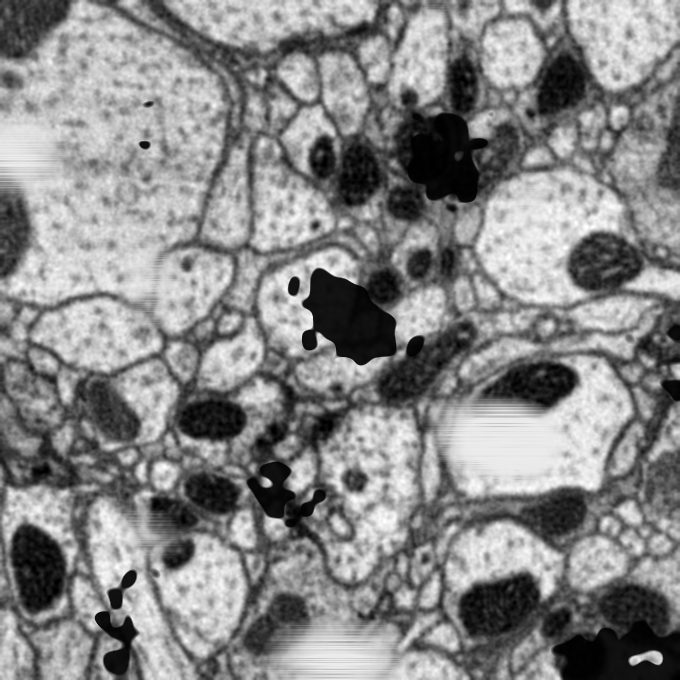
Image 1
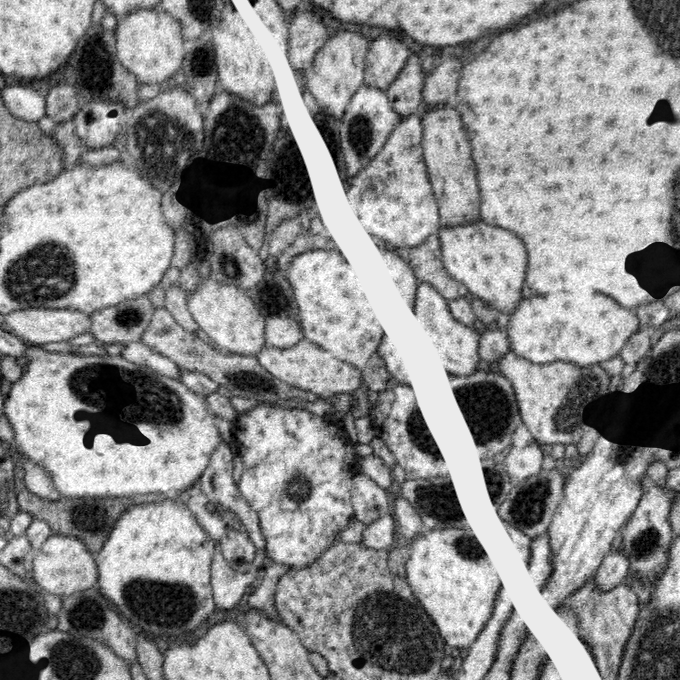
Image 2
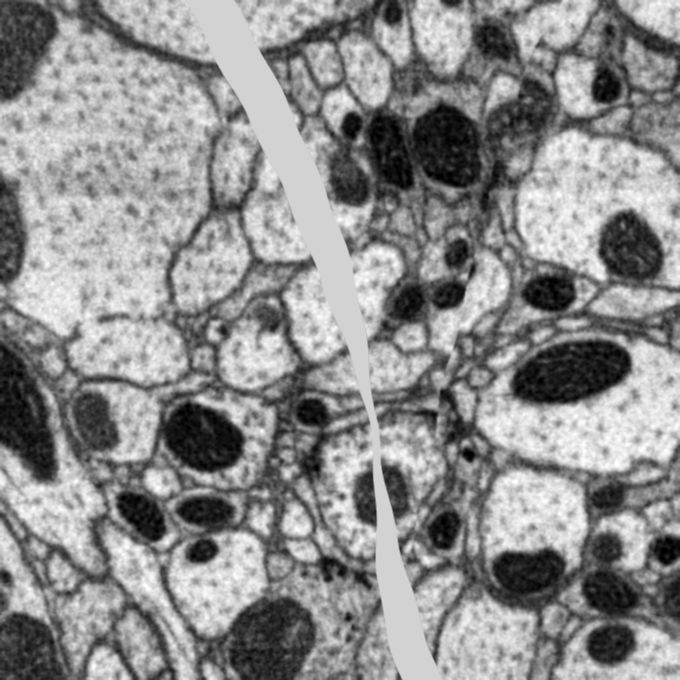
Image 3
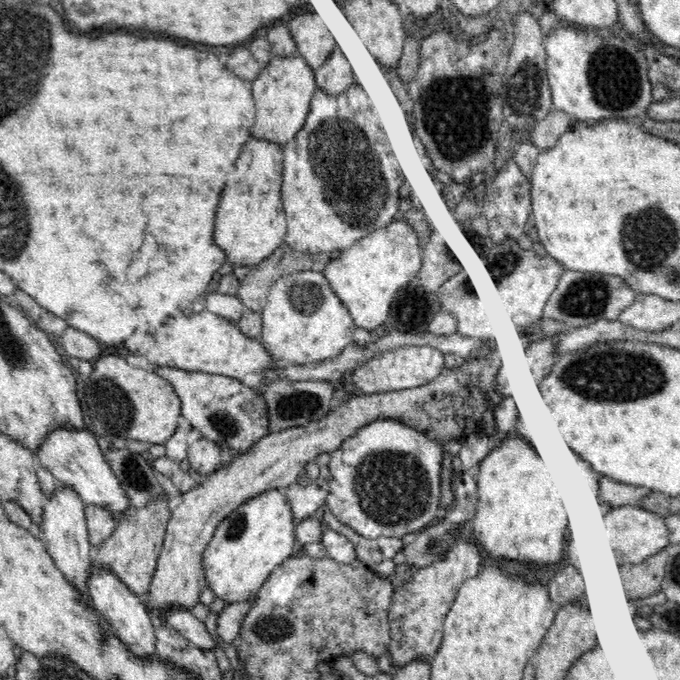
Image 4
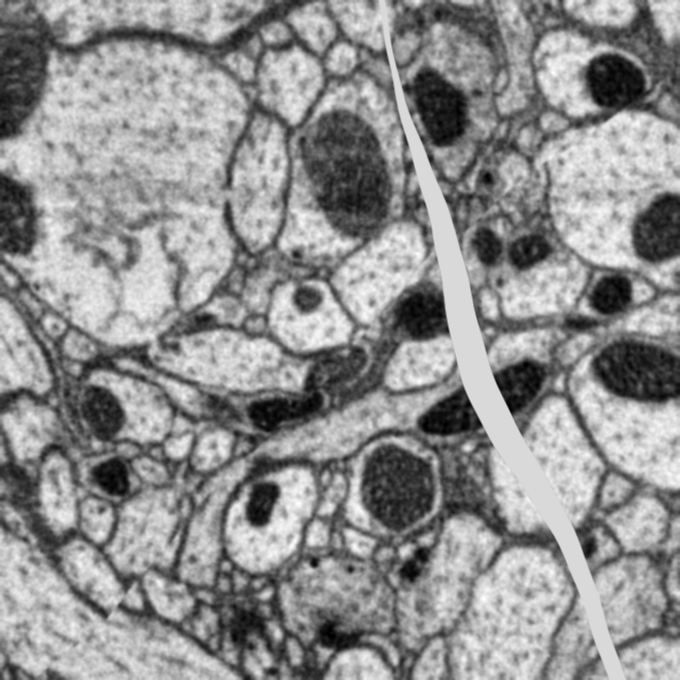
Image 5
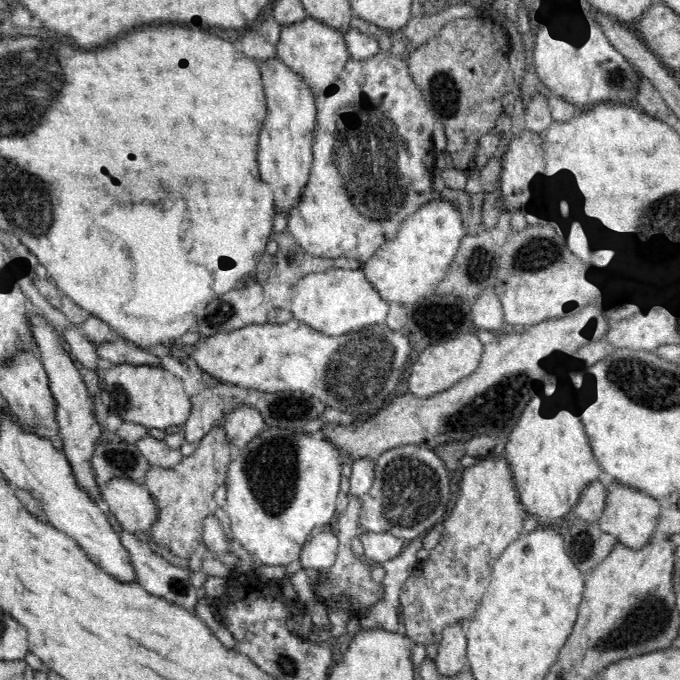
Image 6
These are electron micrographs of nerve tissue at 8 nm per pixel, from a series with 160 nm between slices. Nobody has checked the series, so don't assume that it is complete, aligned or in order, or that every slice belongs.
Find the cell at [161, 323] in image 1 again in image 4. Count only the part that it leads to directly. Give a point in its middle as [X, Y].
[251, 224]

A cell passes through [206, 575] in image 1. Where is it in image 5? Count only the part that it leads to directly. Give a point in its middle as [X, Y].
[266, 524]

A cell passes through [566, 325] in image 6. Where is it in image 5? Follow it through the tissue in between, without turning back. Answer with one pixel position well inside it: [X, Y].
[520, 366]

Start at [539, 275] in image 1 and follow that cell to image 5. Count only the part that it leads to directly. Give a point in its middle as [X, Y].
[627, 190]

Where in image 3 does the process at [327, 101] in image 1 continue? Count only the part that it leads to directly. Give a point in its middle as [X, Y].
[367, 71]

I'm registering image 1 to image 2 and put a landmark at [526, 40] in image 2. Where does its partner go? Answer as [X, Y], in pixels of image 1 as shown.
[169, 48]

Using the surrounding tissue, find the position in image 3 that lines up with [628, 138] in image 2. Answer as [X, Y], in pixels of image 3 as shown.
[58, 161]

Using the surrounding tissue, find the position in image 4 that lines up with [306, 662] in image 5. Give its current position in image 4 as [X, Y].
[295, 671]

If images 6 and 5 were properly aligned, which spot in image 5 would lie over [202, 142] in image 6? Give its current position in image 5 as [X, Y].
[186, 151]

